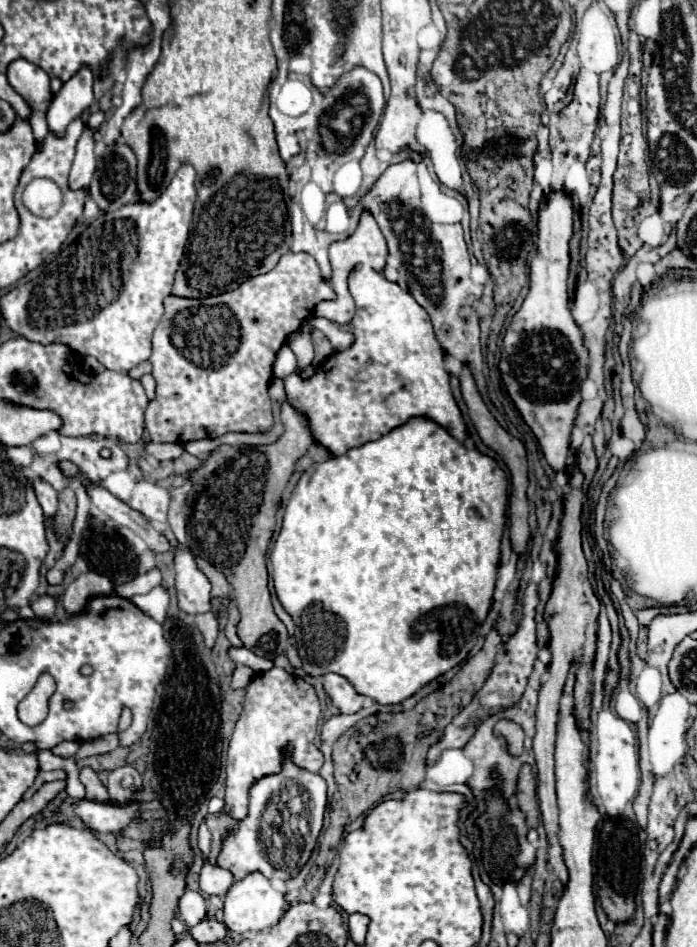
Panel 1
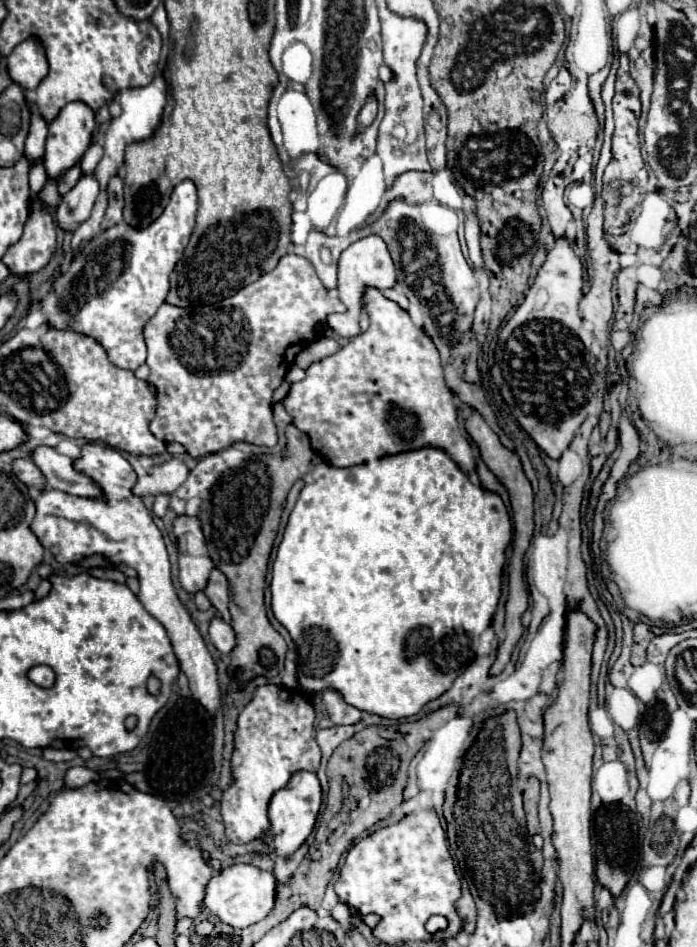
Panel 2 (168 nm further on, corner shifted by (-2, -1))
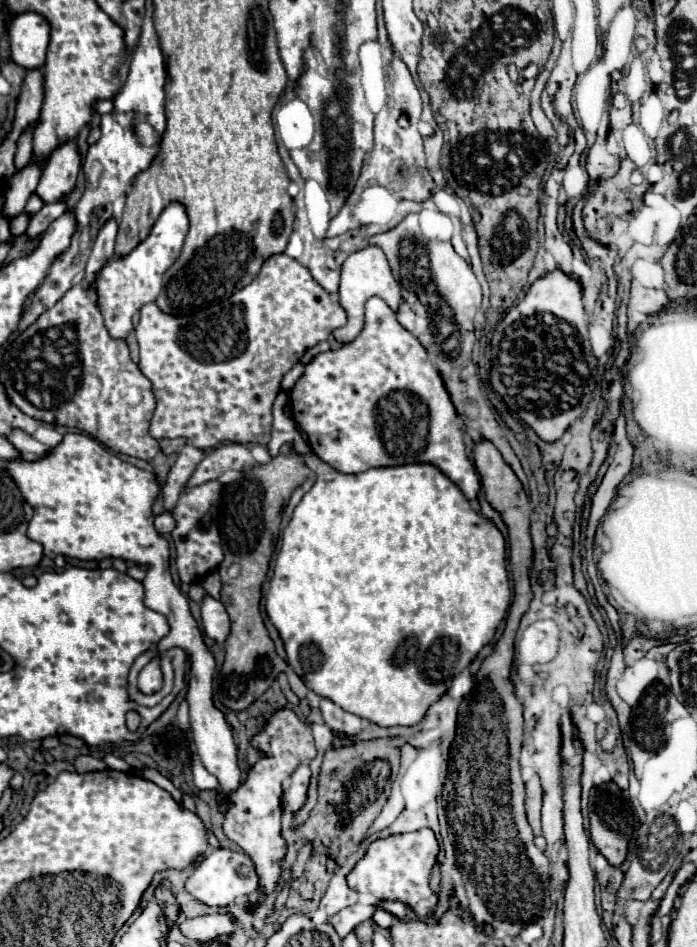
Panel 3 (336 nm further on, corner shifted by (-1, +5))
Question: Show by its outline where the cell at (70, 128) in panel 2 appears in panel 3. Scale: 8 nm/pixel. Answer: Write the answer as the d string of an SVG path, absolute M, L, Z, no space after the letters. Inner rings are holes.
M77 140L63 142L51 152L43 168L39 186L35 190L45 204L61 200L75 188L77 174L81 170L81 160L83 156Z

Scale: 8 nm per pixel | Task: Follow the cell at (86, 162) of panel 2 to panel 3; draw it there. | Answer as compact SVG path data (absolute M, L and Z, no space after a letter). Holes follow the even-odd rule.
M63 200L59 203L45 204L42 209L31 218L26 230L31 240L36 239L39 234L45 232L48 226L66 211L66 202L67 200Z

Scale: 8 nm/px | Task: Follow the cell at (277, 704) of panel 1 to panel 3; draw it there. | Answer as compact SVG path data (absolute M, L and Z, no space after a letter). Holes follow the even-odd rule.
M277 708L271 718L263 724L259 734L253 736L251 746L261 752L259 762L249 770L247 780L229 796L229 806L225 812L223 830L229 840L233 840L247 856L255 862L259 880L265 892L269 892L279 880L279 860L285 856L285 840L281 838L281 800L283 786L299 764L307 764L315 758L311 726L301 722L299 716L287 708Z

